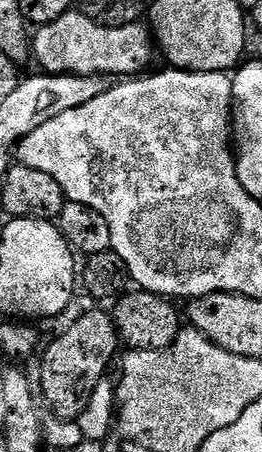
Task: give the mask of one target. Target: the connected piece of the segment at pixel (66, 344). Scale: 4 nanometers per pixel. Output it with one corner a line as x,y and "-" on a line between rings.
89,311
86,315
81,315
49,348
45,351
45,356
41,359
41,389
39,391
45,394
47,402
53,406
52,414
56,418
76,421
87,409
89,393
97,388
97,384
106,378
105,370
118,358
117,347
119,348
119,336
117,333
117,324
113,322
113,316
106,311

